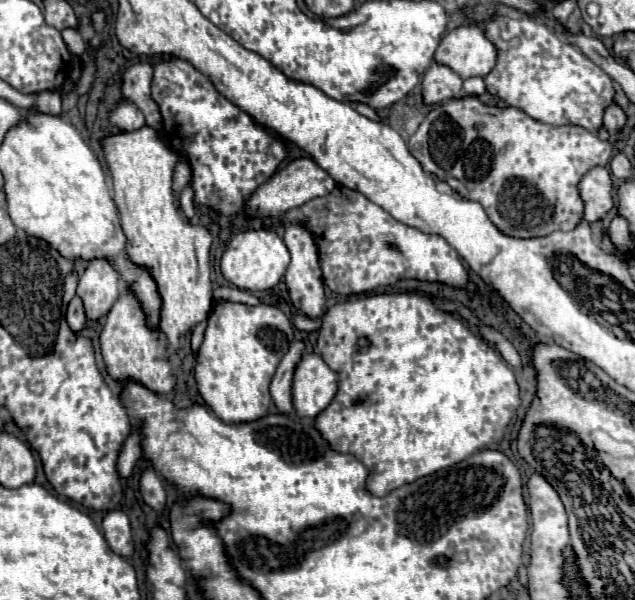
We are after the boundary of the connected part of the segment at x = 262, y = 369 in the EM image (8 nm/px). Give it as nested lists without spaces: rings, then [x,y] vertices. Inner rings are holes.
[[[216,302],[212,306],[204,342],[196,356],[196,382],[200,396],[226,424],[242,424],[268,414],[272,404],[270,380],[292,338],[292,322],[278,306]]]

